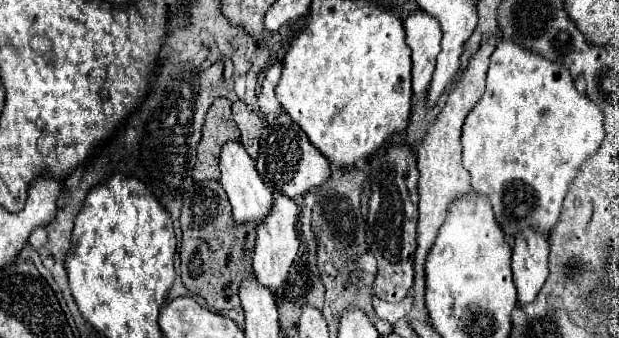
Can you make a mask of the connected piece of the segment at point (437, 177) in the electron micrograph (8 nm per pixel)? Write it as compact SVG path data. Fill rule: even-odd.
M484 43L482 49L470 59L468 69L452 85L452 91L448 95L448 101L446 101L442 113L438 115L436 123L428 129L428 135L424 137L422 145L416 151L418 171L420 171L420 181L418 181L420 217L418 217L418 249L416 249L416 257L414 257L416 275L414 275L414 295L412 297L414 297L414 307L420 309L420 311L426 311L424 309L424 287L426 287L426 283L424 283L424 263L426 263L428 251L432 249L432 243L436 239L436 231L440 231L440 223L444 223L444 219L448 215L448 207L452 205L452 201L472 193L470 175L462 167L460 135L462 135L462 125L464 125L464 119L466 119L468 111L472 111L472 107L480 101L480 95L484 93L486 71L488 71L492 51L494 51L494 45Z

